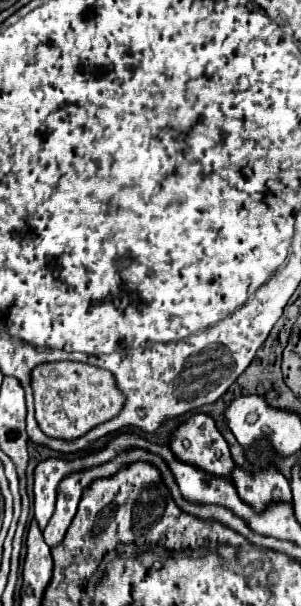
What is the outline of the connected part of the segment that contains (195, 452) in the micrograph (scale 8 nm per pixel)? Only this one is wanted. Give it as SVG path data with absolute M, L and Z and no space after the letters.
M194 414L170 432L170 450L182 462L200 466L212 474L230 478L234 460L214 420L206 414Z

